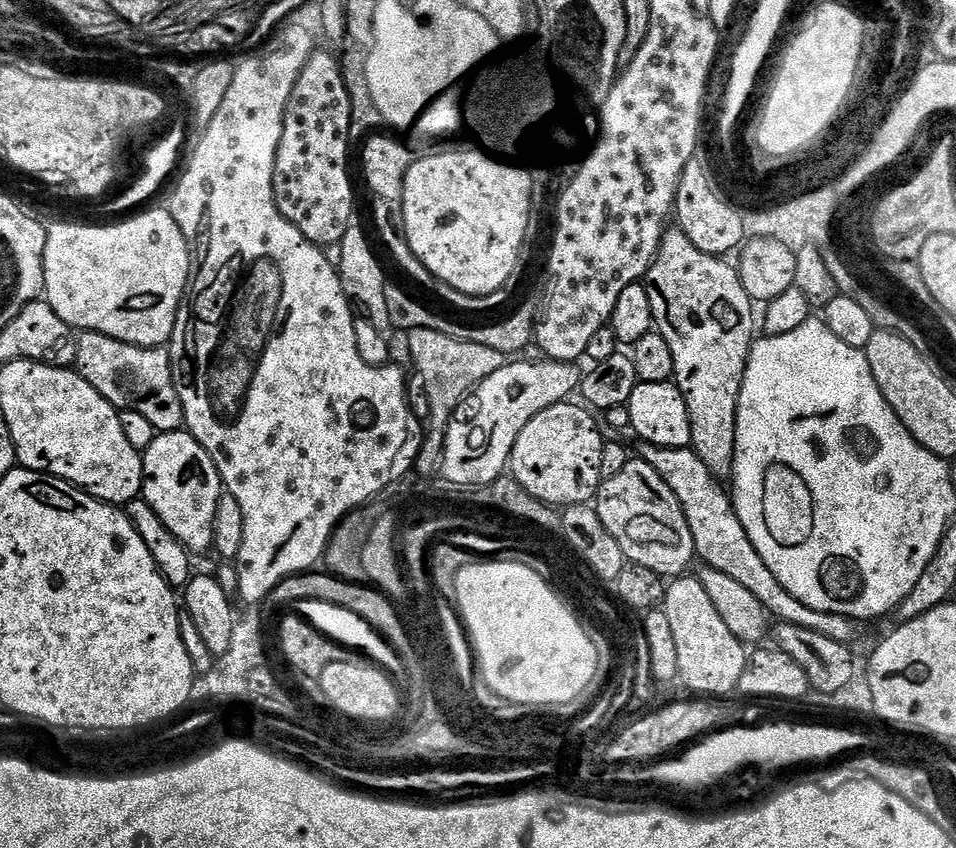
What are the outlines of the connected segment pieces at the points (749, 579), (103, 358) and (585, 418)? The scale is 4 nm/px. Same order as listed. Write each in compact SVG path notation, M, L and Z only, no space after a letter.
M641 443L639 447L639 459L654 466L654 470L662 474L662 482L674 490L682 506L682 514L686 514L686 526L690 526L690 538L694 538L696 556L704 559L703 563L707 567L746 586L746 590L750 590L750 594L754 594L754 598L758 598L758 602L762 602L764 609L777 621L814 630L814 634L822 634L822 638L830 638L830 642L846 645L853 643L857 621L842 614L814 610L798 602L798 598L794 598L794 594L790 594L790 590L786 590L786 586L782 586L782 582L770 574L770 566L766 566L766 562L762 562L762 554L754 550L754 542L750 542L750 534L746 534L738 518L729 489L714 474L710 474L710 470L706 470L706 462L702 462L702 458L698 458L691 447L659 448L646 443Z
M80 332L76 336L74 368L117 410L143 414L157 433L179 432L185 427L182 402L174 386L172 358L167 347L139 348L136 344L123 344L106 334Z
M572 403L555 404L542 410L542 414L530 418L530 422L526 422L526 430L516 432L514 436L516 440L511 441L511 479L519 482L526 491L534 494L534 498L538 498L543 504L567 506L595 501L596 492L602 483L600 471L602 470L602 450L606 437L600 433L601 425L598 423L597 417L587 407L581 406L579 403L576 403L577 405Z

